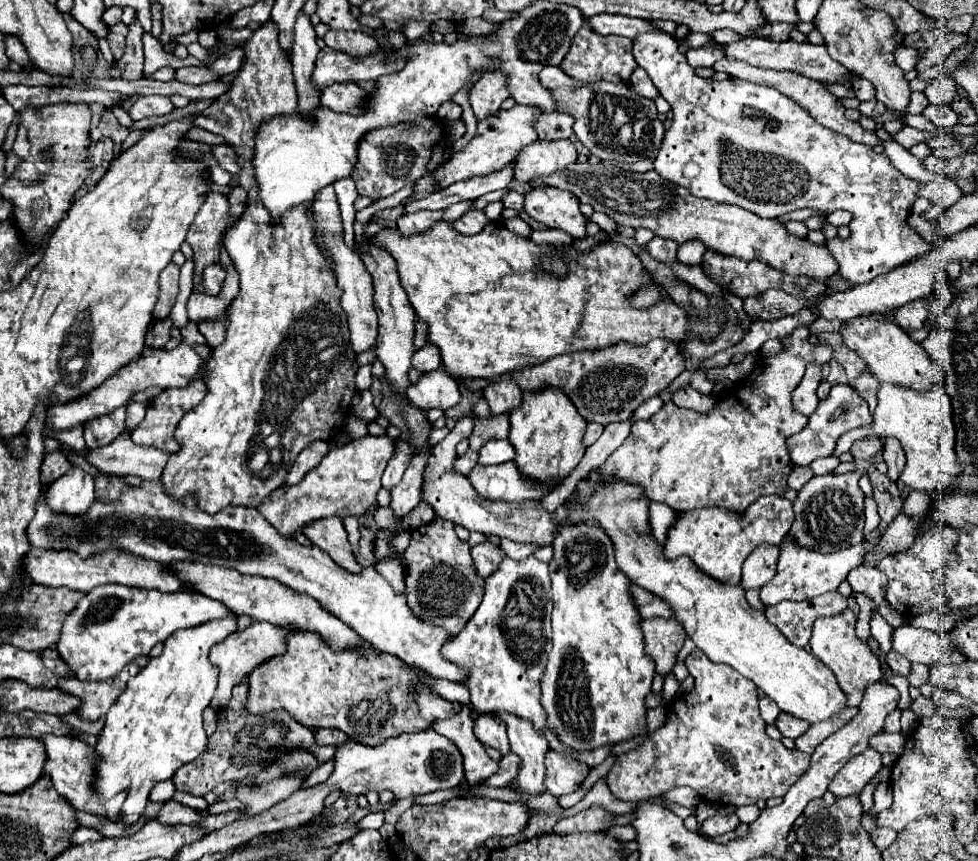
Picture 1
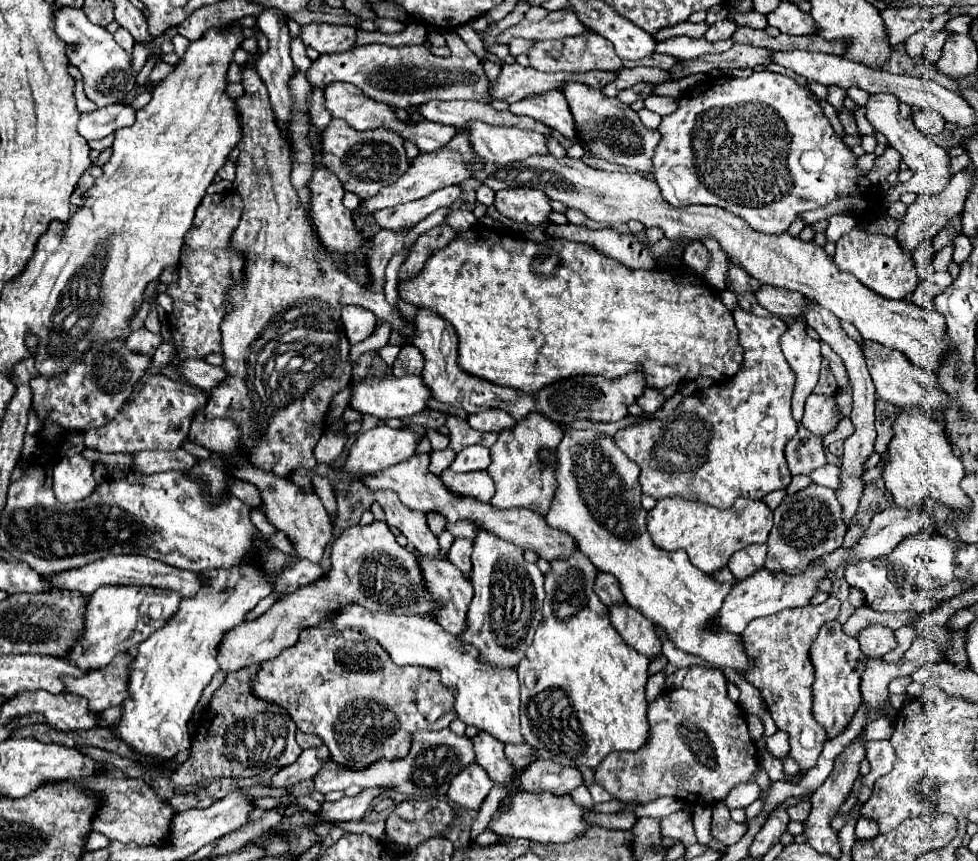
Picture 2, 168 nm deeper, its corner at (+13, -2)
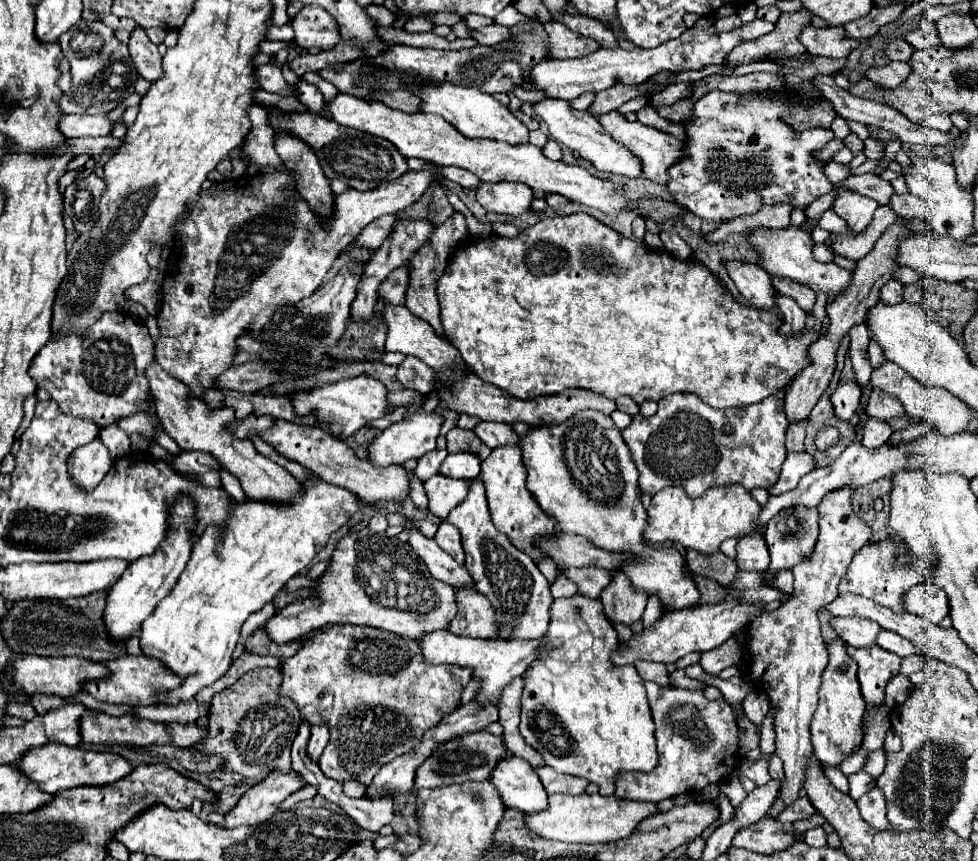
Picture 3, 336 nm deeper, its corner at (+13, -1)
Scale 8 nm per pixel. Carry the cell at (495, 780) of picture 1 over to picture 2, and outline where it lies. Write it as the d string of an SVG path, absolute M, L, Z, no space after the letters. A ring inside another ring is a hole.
M528 743L506 745L506 757L512 761L514 769L522 769L532 763L532 747Z

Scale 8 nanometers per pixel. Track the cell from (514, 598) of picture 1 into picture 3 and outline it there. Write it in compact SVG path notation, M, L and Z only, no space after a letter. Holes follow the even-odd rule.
M482 474L470 482L466 500L448 514L448 522L452 522L462 534L462 546L466 552L464 566L468 568L468 572L472 572L476 590L492 602L498 620L506 620L500 626L500 636L504 640L532 640L544 636L548 632L550 606L554 600L550 594L550 584L538 570L538 566L530 560L530 556L516 550L510 540L494 528L484 496Z

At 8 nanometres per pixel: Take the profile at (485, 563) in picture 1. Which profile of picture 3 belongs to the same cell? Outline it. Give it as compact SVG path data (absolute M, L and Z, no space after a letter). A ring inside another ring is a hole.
M448 520L440 522L434 540L436 540L436 542L440 544L440 548L446 550L456 562L464 564L464 550L462 550L462 544L460 544L460 532L458 532L458 528L454 528L454 524L450 524Z

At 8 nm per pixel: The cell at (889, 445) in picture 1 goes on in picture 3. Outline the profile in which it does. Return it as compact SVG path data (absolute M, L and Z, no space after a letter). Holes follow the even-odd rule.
M872 388L866 414L874 416L874 418L880 418L880 420L890 420L894 416L906 416L900 400L896 400L888 392L882 392L880 388Z

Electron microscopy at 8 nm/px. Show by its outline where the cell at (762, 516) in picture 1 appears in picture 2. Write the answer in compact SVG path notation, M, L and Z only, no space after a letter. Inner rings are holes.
M668 497L656 503L646 517L648 533L656 547L662 551L678 551L684 549L690 557L690 563L704 571L706 575L714 575L728 565L732 553L750 543L766 543L768 533L772 529L772 511L764 501L754 499L736 499L730 509L716 509L706 503L686 501L682 497Z

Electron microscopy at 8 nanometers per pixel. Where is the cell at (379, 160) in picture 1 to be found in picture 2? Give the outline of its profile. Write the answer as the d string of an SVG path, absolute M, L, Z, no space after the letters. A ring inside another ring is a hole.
M332 119L324 131L324 163L326 167L340 179L340 183L344 185L346 191L356 193L360 199L368 199L374 197L382 187L392 185L398 177L402 177L402 173L408 169L408 157L404 151L404 139L390 131L390 129L370 129L370 131L356 131L350 125L346 125L340 119Z

